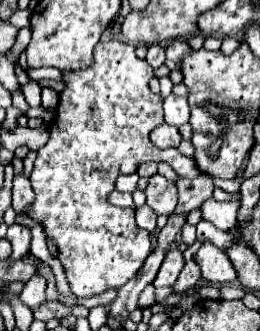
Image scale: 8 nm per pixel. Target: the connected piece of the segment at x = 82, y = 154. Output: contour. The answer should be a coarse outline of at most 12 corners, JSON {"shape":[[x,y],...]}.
{"shape":[[102,40],[64,72],[30,218],[78,298],[124,286],[154,250],[108,204],[164,124],[154,68]]}

